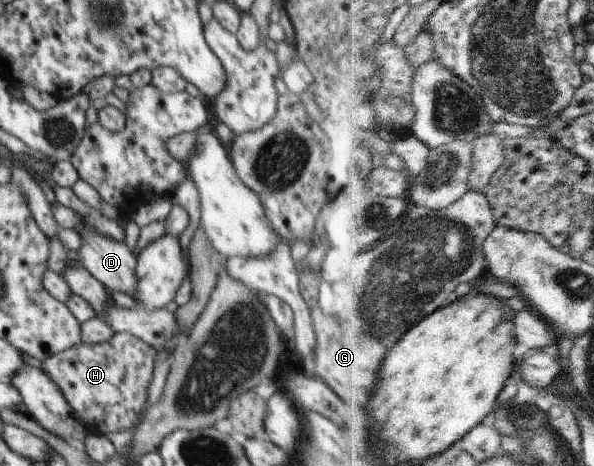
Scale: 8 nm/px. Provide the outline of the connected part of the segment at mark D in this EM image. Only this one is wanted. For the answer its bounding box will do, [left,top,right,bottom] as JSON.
[78,221,136,297]

